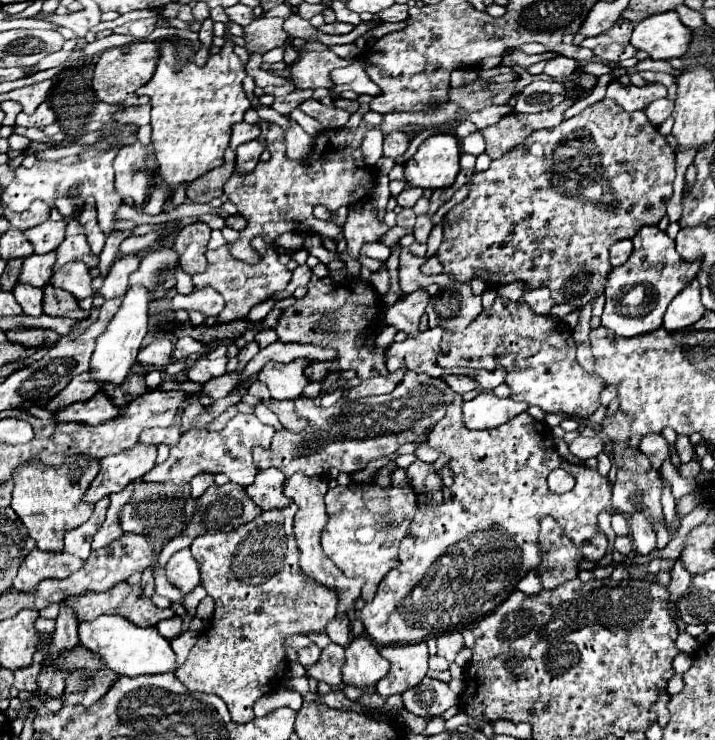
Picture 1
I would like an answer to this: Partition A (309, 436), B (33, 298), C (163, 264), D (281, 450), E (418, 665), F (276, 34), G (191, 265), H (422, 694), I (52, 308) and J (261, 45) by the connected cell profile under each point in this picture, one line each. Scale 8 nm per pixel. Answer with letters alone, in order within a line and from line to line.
A D
B
C
E
F J
G
H
I

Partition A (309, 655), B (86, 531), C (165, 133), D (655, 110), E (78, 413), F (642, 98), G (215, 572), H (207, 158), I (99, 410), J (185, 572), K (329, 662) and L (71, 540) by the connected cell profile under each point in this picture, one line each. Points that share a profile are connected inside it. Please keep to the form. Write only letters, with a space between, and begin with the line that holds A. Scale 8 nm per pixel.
A
B L
C H
D
E I
F
G
J
K

